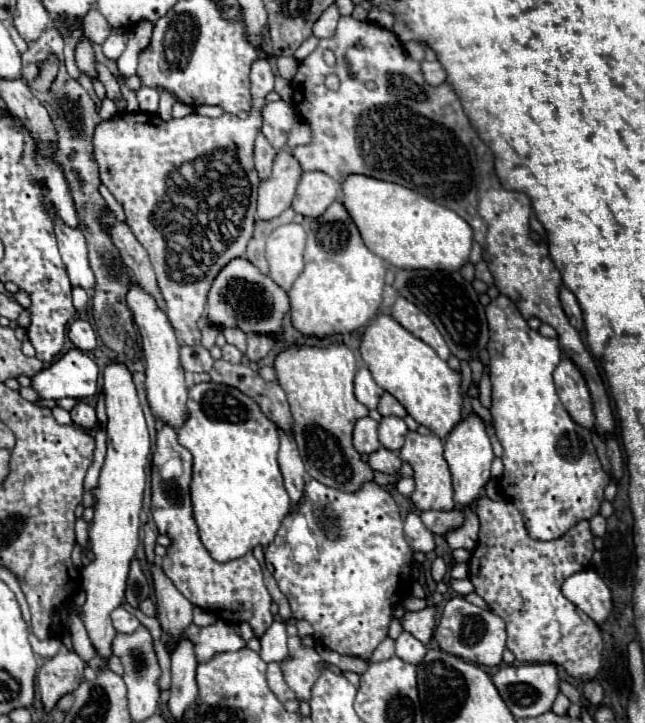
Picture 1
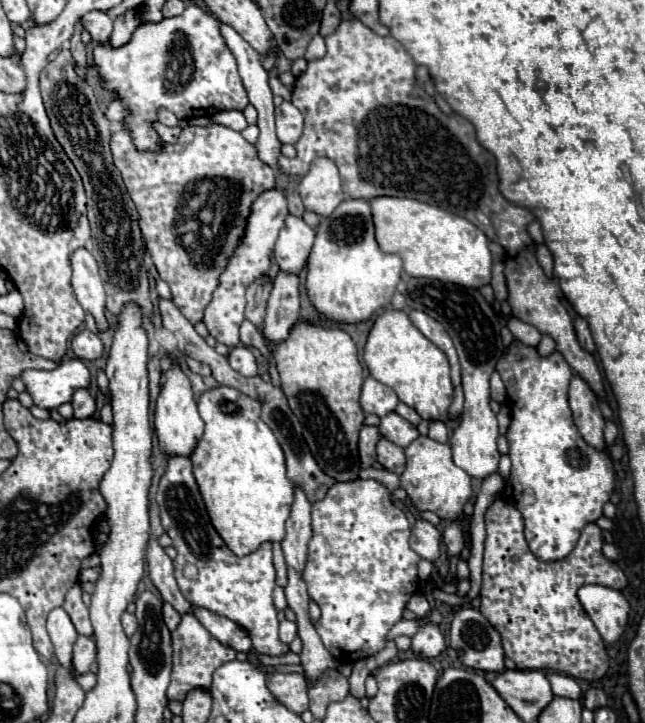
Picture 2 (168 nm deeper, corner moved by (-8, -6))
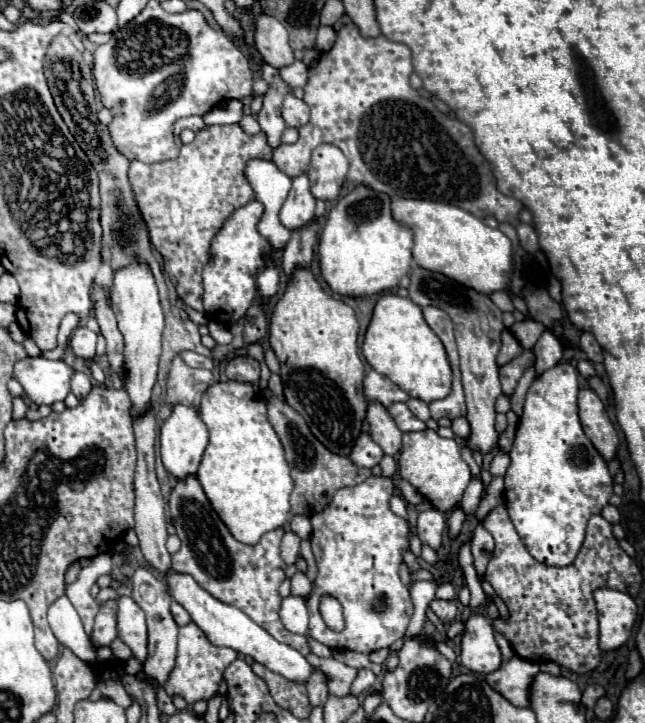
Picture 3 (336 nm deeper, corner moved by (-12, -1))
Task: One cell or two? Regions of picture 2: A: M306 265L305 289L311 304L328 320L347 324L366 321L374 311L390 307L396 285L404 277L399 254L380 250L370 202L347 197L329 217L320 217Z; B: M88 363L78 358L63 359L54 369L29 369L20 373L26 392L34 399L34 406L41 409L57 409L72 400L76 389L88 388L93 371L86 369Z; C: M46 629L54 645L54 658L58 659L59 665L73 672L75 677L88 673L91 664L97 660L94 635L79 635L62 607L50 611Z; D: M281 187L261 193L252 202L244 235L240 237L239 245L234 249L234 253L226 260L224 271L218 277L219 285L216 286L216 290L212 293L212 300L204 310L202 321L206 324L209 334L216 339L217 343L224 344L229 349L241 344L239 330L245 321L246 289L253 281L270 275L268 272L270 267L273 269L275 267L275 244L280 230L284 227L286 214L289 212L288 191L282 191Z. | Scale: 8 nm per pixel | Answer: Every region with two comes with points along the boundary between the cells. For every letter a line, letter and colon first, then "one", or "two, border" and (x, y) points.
A: one
B: one
C: two, border (79, 635), (72, 648), (73, 671)
D: one

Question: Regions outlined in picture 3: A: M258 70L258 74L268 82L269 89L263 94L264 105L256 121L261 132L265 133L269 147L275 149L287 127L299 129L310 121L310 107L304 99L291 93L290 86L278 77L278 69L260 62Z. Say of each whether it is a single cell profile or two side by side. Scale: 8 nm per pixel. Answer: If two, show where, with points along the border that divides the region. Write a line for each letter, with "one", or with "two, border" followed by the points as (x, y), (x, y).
A: two, border (291, 93), (281, 101), (280, 106), (281, 118), (287, 126)

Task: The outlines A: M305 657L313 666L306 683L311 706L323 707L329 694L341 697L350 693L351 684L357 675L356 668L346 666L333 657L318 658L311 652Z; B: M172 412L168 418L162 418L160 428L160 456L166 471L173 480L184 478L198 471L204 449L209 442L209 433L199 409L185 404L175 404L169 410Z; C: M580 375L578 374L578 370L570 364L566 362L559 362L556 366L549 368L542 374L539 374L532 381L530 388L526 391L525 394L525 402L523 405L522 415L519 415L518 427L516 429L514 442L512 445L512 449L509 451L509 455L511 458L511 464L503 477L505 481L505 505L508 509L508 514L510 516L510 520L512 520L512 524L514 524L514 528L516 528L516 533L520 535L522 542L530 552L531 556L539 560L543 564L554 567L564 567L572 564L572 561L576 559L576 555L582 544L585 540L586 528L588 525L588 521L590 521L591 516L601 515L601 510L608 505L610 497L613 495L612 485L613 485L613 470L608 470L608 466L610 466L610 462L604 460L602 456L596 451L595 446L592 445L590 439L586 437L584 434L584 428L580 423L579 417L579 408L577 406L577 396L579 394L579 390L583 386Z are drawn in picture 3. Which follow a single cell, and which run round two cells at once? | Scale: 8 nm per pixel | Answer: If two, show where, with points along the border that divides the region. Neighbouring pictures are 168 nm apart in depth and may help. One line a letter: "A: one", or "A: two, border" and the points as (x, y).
A: two, border (313, 667), (318, 666), (327, 677), (326, 685), (329, 693)
B: one
C: one

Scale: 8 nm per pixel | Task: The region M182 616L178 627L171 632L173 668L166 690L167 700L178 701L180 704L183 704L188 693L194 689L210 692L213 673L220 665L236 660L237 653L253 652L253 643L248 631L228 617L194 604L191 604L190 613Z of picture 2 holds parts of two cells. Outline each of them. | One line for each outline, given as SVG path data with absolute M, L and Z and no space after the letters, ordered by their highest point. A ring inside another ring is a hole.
M191 604L190 613L221 645L225 645L237 653L250 654L253 652L253 643L248 631L228 617L223 617L219 613L194 604Z
M191 613L182 615L180 624L171 632L171 642L173 648L173 668L171 681L166 690L167 700L178 701L183 704L188 693L194 689L202 689L204 692L210 692L212 686L213 673L224 663L236 660L237 652L233 649L221 645L208 630L202 627L200 621Z

